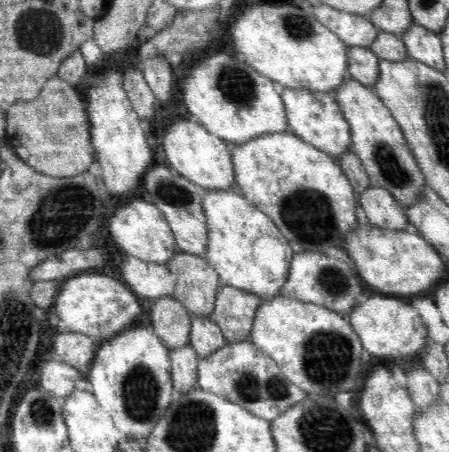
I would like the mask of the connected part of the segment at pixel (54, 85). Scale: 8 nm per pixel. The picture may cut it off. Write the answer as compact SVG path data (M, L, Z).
M54 76L34 100L18 100L6 110L9 144L20 160L36 172L54 178L70 178L88 170L95 161L95 148L90 142L90 121L86 101L76 87Z

